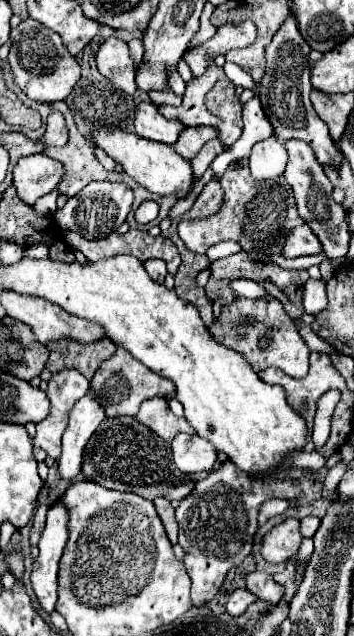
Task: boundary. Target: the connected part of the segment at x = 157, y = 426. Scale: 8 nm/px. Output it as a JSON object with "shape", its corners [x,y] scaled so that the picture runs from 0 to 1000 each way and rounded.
{"shape":[[[449,623],[398,635],[387,660],[427,673],[438,682],[449,682],[466,695],[483,695],[506,679],[551,682],[551,676],[534,673],[534,664],[523,657],[494,657],[494,651],[477,645],[472,629]]]}

